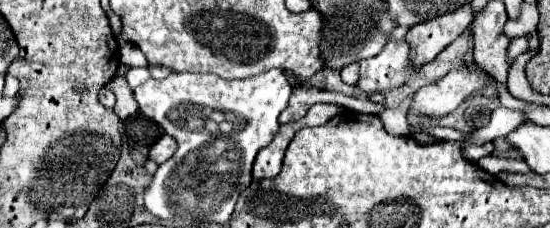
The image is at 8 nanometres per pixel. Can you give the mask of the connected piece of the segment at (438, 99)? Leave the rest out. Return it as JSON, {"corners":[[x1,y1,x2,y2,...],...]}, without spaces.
{"corners":[[467,67,453,69,449,75,439,79,437,83,421,87,417,93,409,97,409,109,415,115,425,117,445,117,455,111,463,99,485,87,485,77,479,71,471,71]]}

